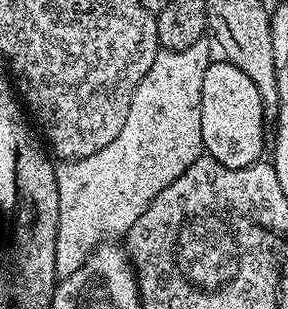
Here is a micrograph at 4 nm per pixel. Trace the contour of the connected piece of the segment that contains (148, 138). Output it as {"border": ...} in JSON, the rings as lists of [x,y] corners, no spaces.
{"border":[[[202,39],[191,43],[191,47],[183,47],[183,51],[171,51],[170,49],[158,51],[155,55],[155,63],[151,63],[151,71],[147,71],[147,75],[143,75],[139,87],[135,87],[133,98],[131,99],[131,111],[127,111],[127,120],[123,123],[123,131],[119,131],[119,135],[115,135],[115,139],[111,139],[111,143],[107,143],[107,147],[103,147],[103,151],[95,151],[95,155],[87,155],[78,161],[61,161],[56,166],[57,190],[59,191],[59,223],[57,224],[57,234],[55,235],[55,271],[58,278],[63,278],[74,274],[75,271],[79,271],[79,267],[83,267],[83,263],[87,263],[87,255],[95,252],[97,246],[104,245],[110,239],[117,239],[124,235],[131,227],[131,223],[135,223],[135,219],[139,219],[139,215],[143,215],[143,211],[147,211],[147,207],[151,207],[155,195],[159,195],[159,191],[163,191],[163,187],[167,187],[175,179],[179,179],[179,175],[183,175],[183,171],[187,167],[191,167],[191,163],[195,163],[197,157],[202,156],[200,95],[203,92],[203,75],[211,62],[208,44],[210,45],[208,40]]]}

